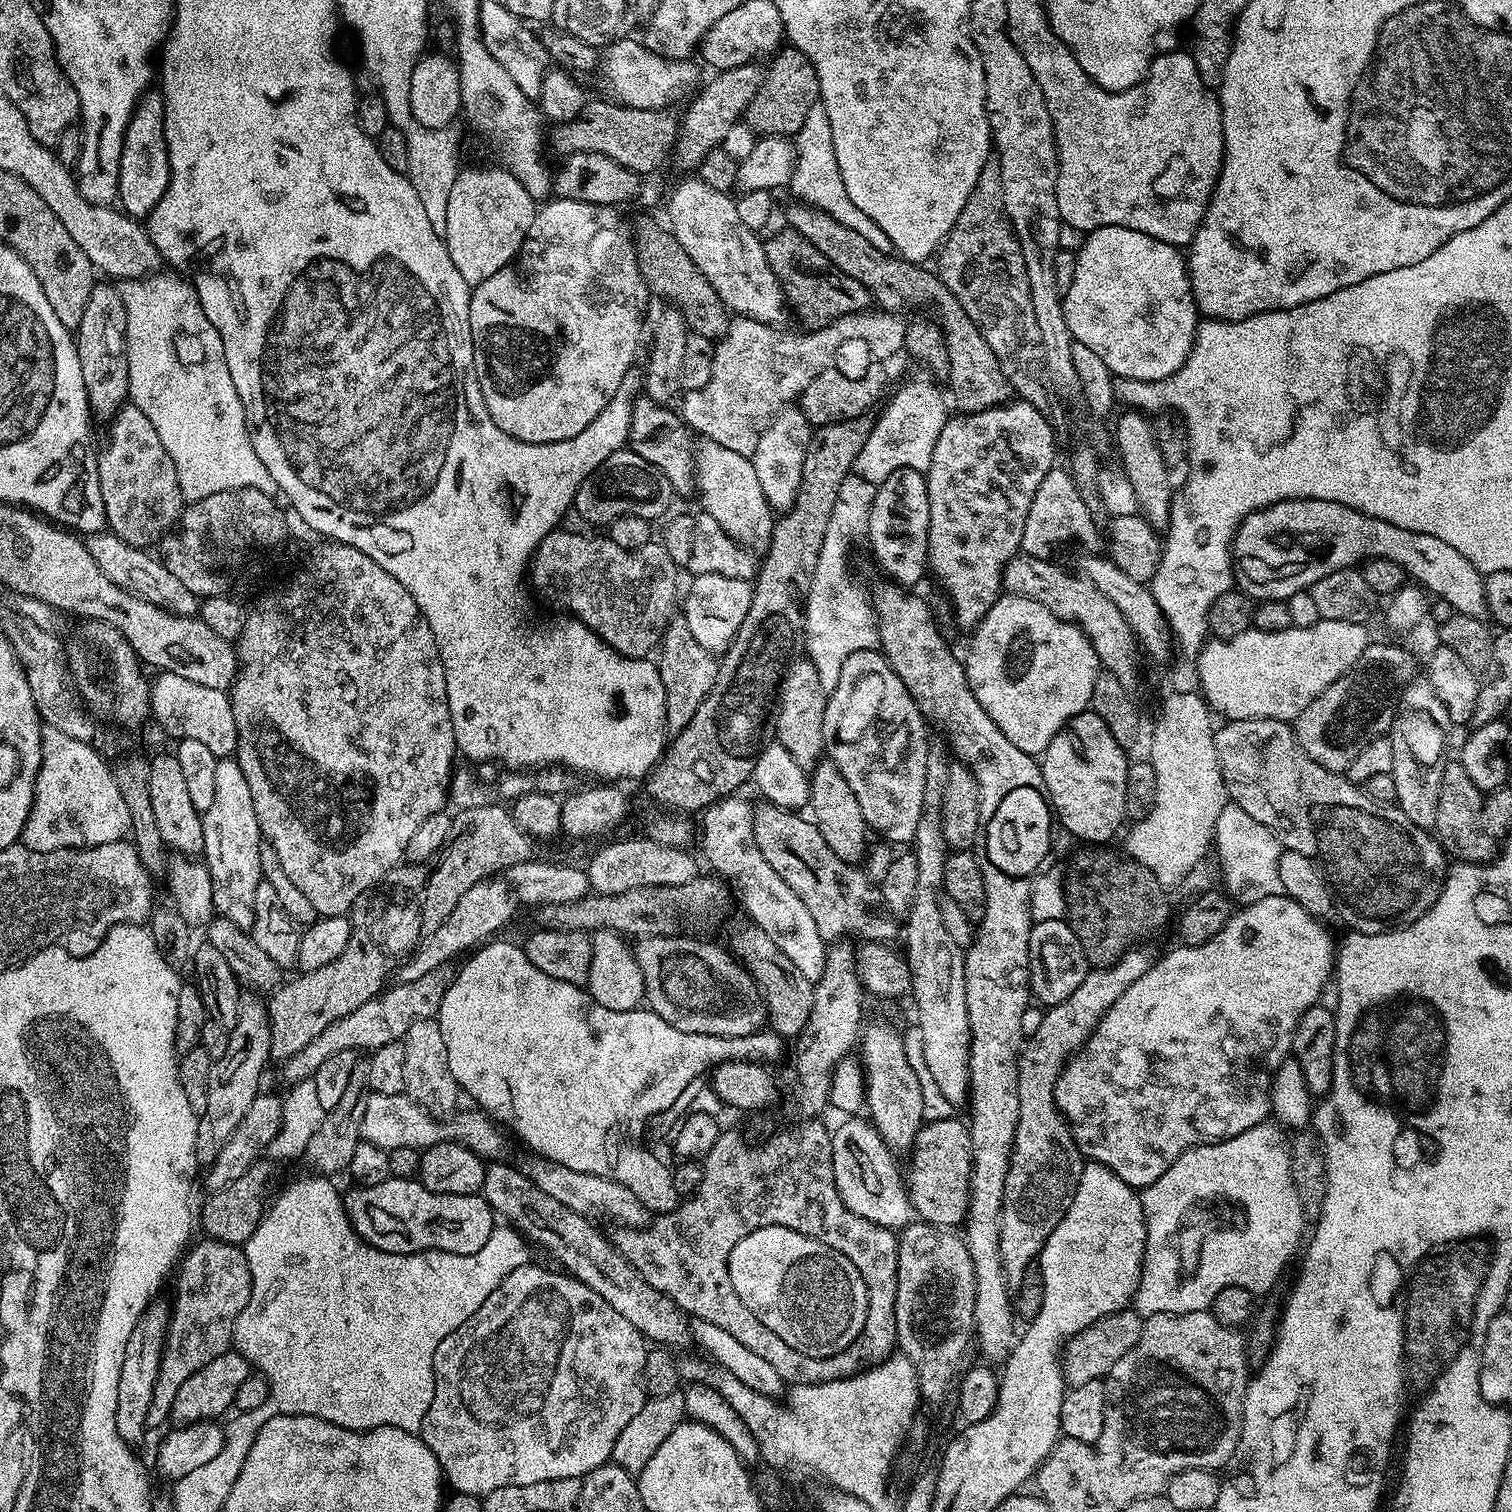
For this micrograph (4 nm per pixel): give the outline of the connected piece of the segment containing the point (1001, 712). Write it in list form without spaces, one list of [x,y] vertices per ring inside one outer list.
[[[1011,594],[999,596],[994,602],[994,606],[990,606],[990,610],[986,610],[986,614],[976,625],[971,636],[972,641],[968,644],[968,657],[965,655],[962,660],[964,673],[968,679],[968,689],[972,691],[974,698],[978,698],[982,710],[986,710],[986,714],[990,714],[990,718],[994,718],[994,726],[998,726],[998,730],[1002,730],[1002,734],[1006,734],[1006,738],[1010,738],[1010,742],[1014,742],[1014,746],[1018,746],[1018,750],[1039,757],[1050,746],[1054,734],[1058,734],[1058,730],[1062,730],[1062,726],[1066,726],[1066,722],[1070,718],[1074,718],[1091,705],[1094,678],[1102,670],[1102,665],[1090,638],[1077,624],[1071,624],[1069,620],[1063,620],[1050,614],[1050,610],[1046,610],[1046,606],[1042,606],[1042,602],[1034,602],[1034,598],[1029,596],[1013,596]]]

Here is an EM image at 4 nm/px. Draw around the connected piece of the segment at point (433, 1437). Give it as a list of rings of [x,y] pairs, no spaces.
[[[535,1262],[523,1264],[505,1278],[502,1286],[498,1286],[498,1290],[494,1290],[494,1294],[490,1294],[490,1298],[482,1302],[480,1309],[469,1320],[462,1322],[458,1330],[454,1330],[454,1334],[438,1342],[432,1363],[436,1375],[434,1402],[430,1402],[430,1410],[426,1410],[426,1418],[418,1435],[438,1458],[447,1487],[462,1496],[483,1498],[506,1486],[530,1486],[534,1482],[581,1476],[611,1461],[618,1434],[622,1434],[622,1429],[630,1422],[630,1418],[634,1418],[634,1414],[642,1410],[646,1399],[644,1367],[649,1347],[649,1341],[645,1340],[644,1335],[628,1319],[622,1318],[622,1314],[618,1314],[618,1310],[614,1310],[610,1302],[598,1298],[598,1294],[594,1294],[590,1286],[560,1270],[551,1272],[548,1268],[539,1268]]]

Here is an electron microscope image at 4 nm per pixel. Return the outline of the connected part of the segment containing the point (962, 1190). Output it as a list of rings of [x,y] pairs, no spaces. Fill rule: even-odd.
[[[959,1118],[925,1123],[910,1153],[912,1165],[906,1168],[908,1200],[913,1213],[925,1224],[955,1229],[968,1217],[972,1177],[972,1133]]]

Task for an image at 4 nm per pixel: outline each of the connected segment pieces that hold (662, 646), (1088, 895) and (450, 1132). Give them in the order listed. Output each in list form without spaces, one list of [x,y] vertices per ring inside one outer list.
[[[682,618],[668,621],[668,629],[659,642],[659,652],[658,667],[666,690],[666,726],[669,733],[675,734],[684,729],[690,718],[694,718],[694,710],[698,710],[706,694],[710,694],[720,666],[717,657],[708,652],[706,646],[701,646],[694,634],[690,634],[690,626]]]
[[[1080,846],[1080,849],[1069,858],[1068,869],[1065,867],[1062,872],[1064,877],[1064,911],[1066,913],[1066,919],[1068,925],[1074,930],[1074,934],[1078,934],[1078,942],[1082,942],[1082,950],[1086,954],[1089,965],[1092,968],[1107,968],[1109,964],[1113,964],[1116,960],[1121,960],[1127,949],[1133,947],[1137,942],[1147,941],[1144,939],[1147,936],[1154,935],[1172,916],[1172,908],[1168,905],[1169,893],[1164,886],[1159,884],[1155,874],[1148,870],[1141,861],[1133,860],[1129,855],[1121,854],[1120,852],[1119,856],[1118,853],[1111,852],[1110,849],[1111,847],[1108,846]]]
[[[372,1092],[366,1102],[366,1114],[362,1118],[360,1134],[367,1143],[389,1150],[398,1146],[410,1146],[423,1150],[440,1140],[457,1140],[458,1143],[474,1150],[474,1154],[478,1154],[485,1162],[499,1161],[503,1157],[500,1155],[504,1152],[504,1138],[500,1134],[501,1129],[481,1111],[472,1111],[476,1112],[457,1111],[451,1118],[441,1122],[431,1112],[425,1112],[407,1094]]]

